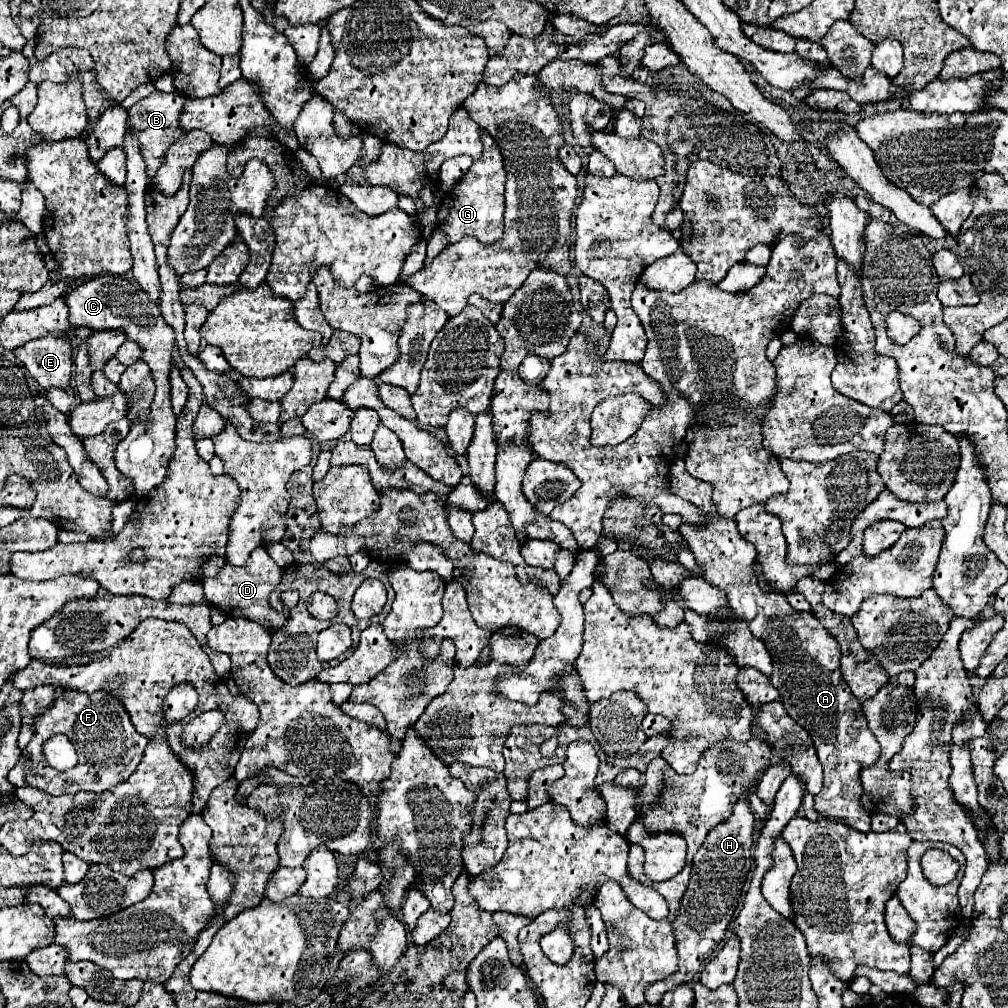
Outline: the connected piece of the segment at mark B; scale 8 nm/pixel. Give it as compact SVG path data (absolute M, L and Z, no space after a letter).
M154 91L148 99L138 101L130 111L130 125L134 125L134 133L138 133L138 145L142 149L142 155L146 157L146 175L148 179L152 179L156 175L156 171L160 169L166 149L170 145L174 145L174 141L180 141L180 137L186 135L184 129L180 129L180 113L184 109L184 101L186 97L178 91L174 93L162 93L162 91Z

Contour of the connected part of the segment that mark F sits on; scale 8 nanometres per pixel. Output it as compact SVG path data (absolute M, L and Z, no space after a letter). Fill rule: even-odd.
M62 691L54 701L54 707L40 715L34 727L36 733L30 745L22 751L22 757L18 765L10 771L8 779L14 787L30 785L50 795L66 795L78 791L102 793L106 789L112 789L136 771L148 743L148 739L134 729L122 703L106 691L98 691L92 695L80 691ZM58 733L66 735L78 751L78 765L70 771L52 769L42 753L42 745Z

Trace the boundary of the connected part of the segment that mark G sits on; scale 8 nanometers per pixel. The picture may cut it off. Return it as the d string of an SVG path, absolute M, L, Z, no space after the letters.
M480 129L480 139L484 143L482 157L474 159L470 169L464 173L464 177L454 185L450 193L442 197L442 203L436 213L436 229L446 235L448 245L454 241L460 241L462 237L476 237L484 245L492 245L502 239L504 229L504 183L506 183L506 171L502 153L496 145L496 141Z

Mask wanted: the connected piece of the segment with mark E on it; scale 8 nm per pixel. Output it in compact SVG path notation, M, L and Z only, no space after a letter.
M44 337L14 349L14 353L44 391L70 385L72 347L64 339Z

